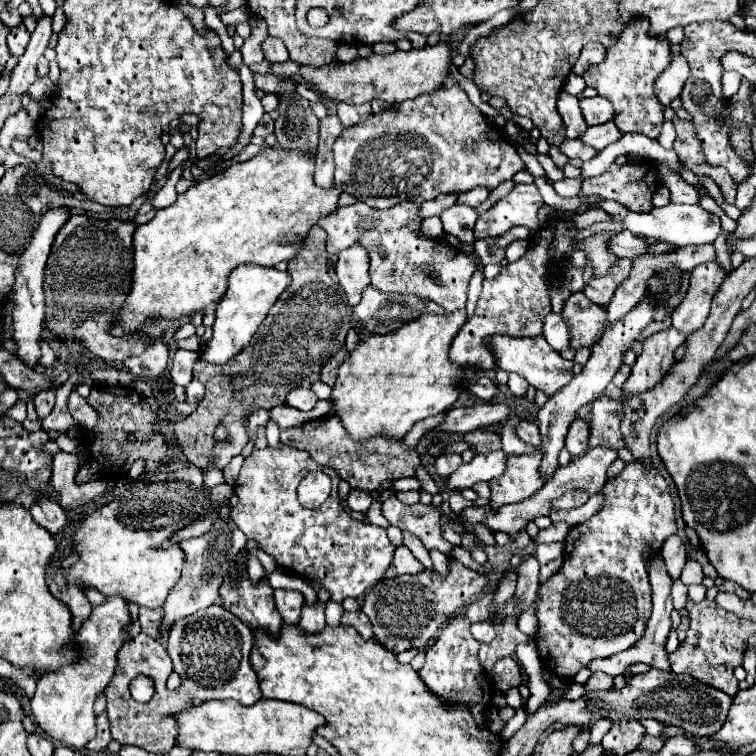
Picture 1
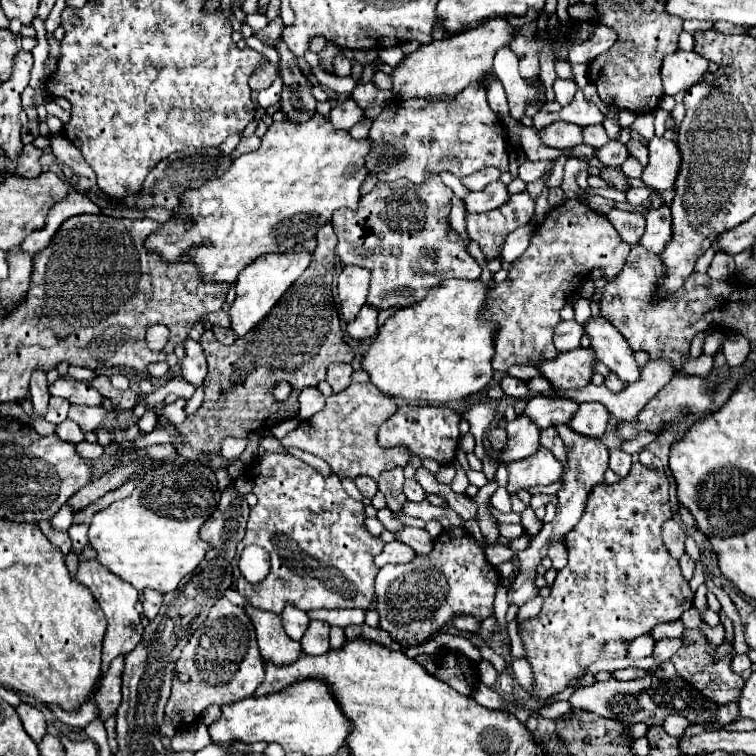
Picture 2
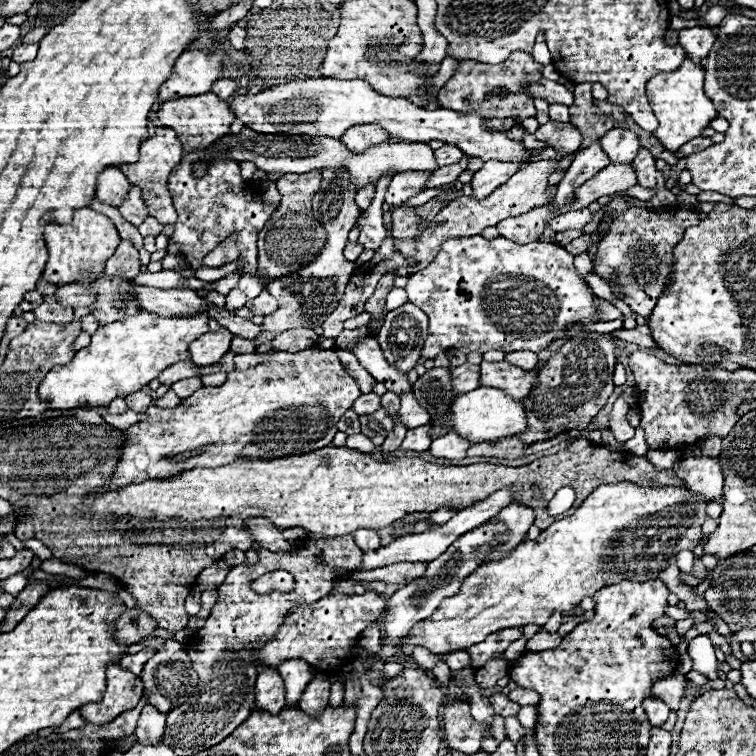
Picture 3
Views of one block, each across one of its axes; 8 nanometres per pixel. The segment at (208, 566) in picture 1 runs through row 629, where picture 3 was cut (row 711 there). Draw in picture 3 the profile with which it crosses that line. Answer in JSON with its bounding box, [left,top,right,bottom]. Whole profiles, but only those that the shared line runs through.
[140,640,198,714]

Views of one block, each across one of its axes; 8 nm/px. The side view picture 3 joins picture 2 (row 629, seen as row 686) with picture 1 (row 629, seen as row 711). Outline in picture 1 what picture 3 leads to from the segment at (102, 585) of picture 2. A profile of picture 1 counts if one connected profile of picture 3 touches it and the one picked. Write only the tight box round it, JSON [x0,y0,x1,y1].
[30,596,132,748]

